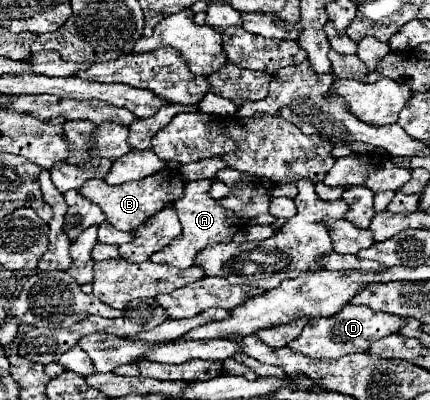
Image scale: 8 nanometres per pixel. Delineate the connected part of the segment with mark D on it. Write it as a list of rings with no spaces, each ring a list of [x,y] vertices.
[[[347,304],[336,316],[330,316],[330,334],[326,334],[326,326],[322,324],[322,320],[310,320],[302,334],[292,340],[288,346],[292,350],[298,350],[302,354],[306,354],[308,358],[314,360],[322,360],[322,358],[340,358],[346,354],[354,354],[354,352],[368,352],[370,344],[396,334],[398,328],[402,328],[406,320],[402,320],[400,316],[392,316],[392,314],[384,314],[384,312],[374,312],[371,308],[364,305]]]

